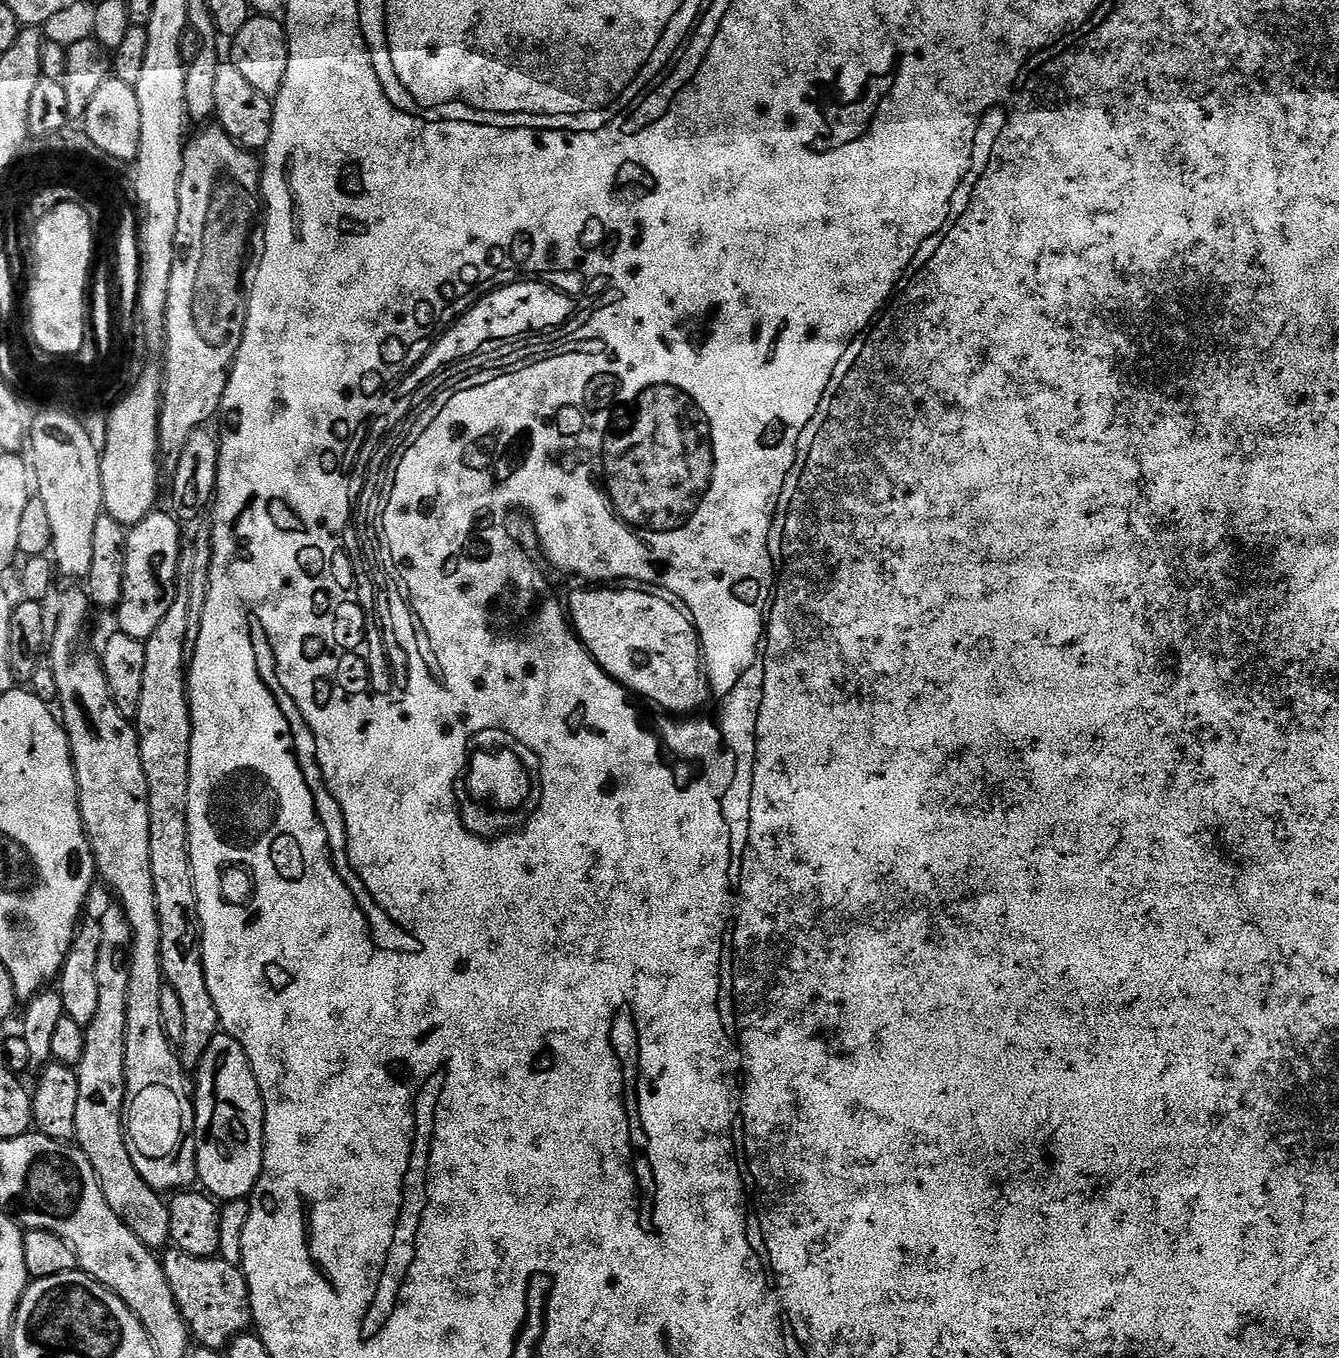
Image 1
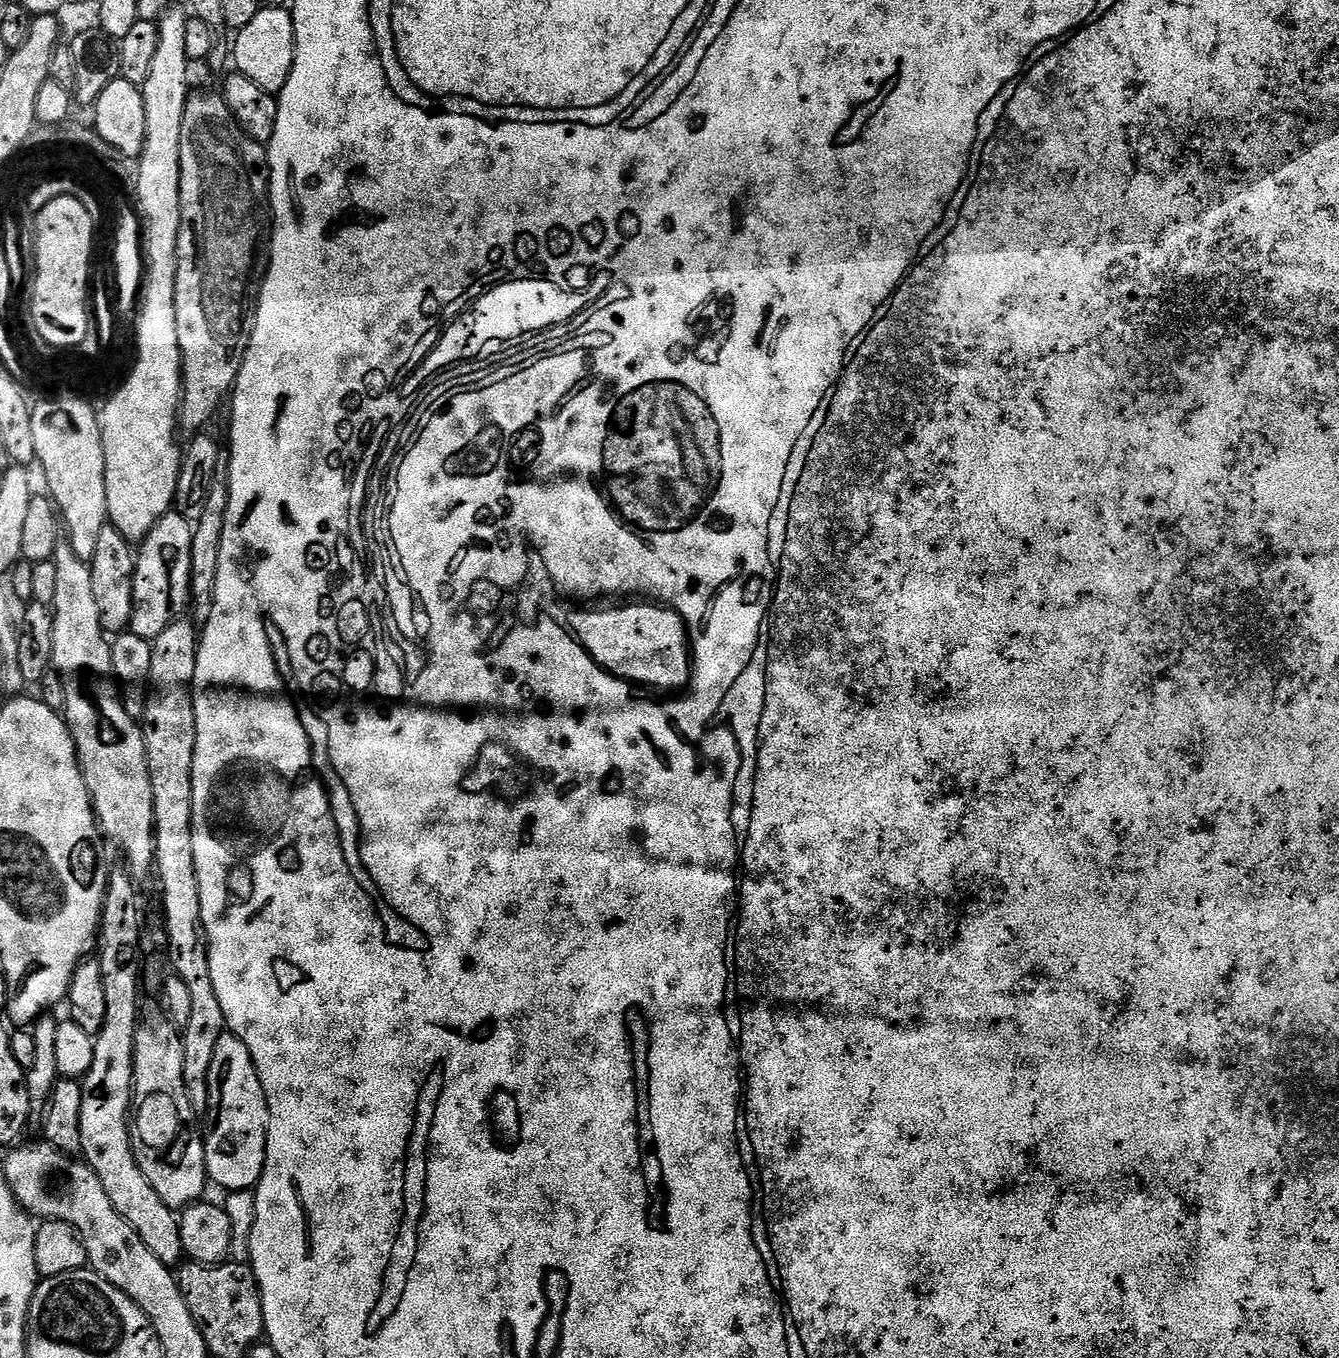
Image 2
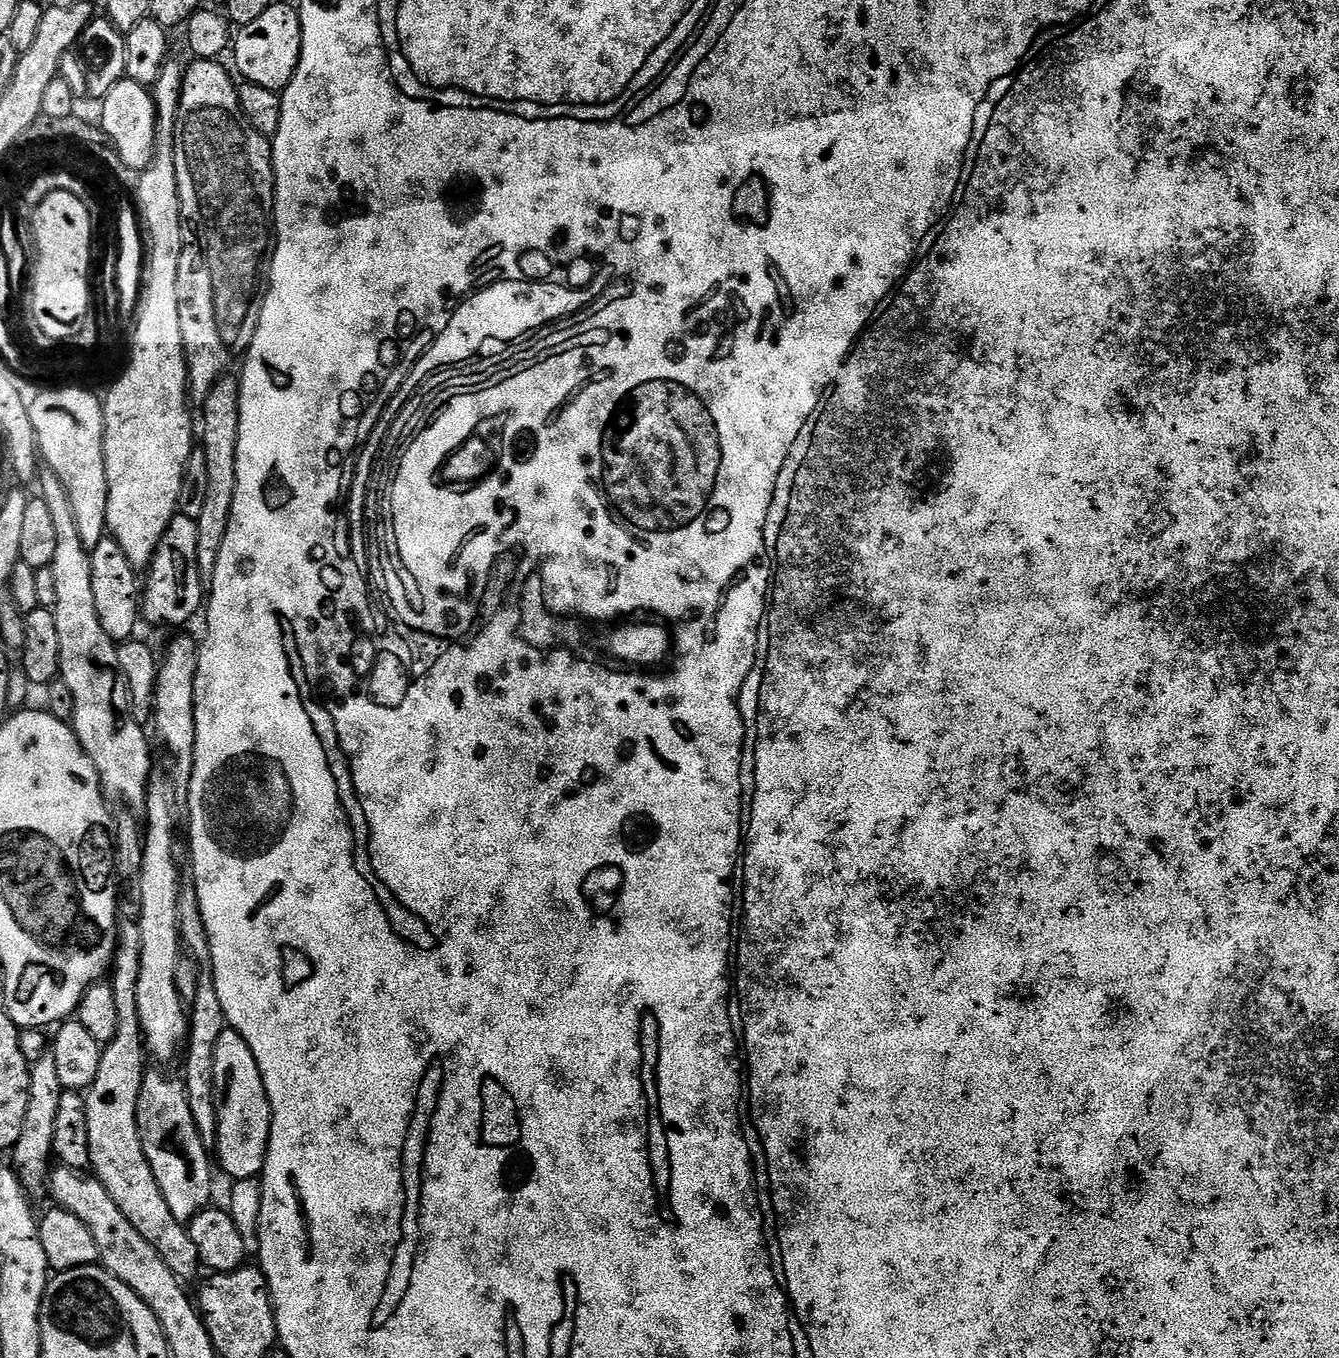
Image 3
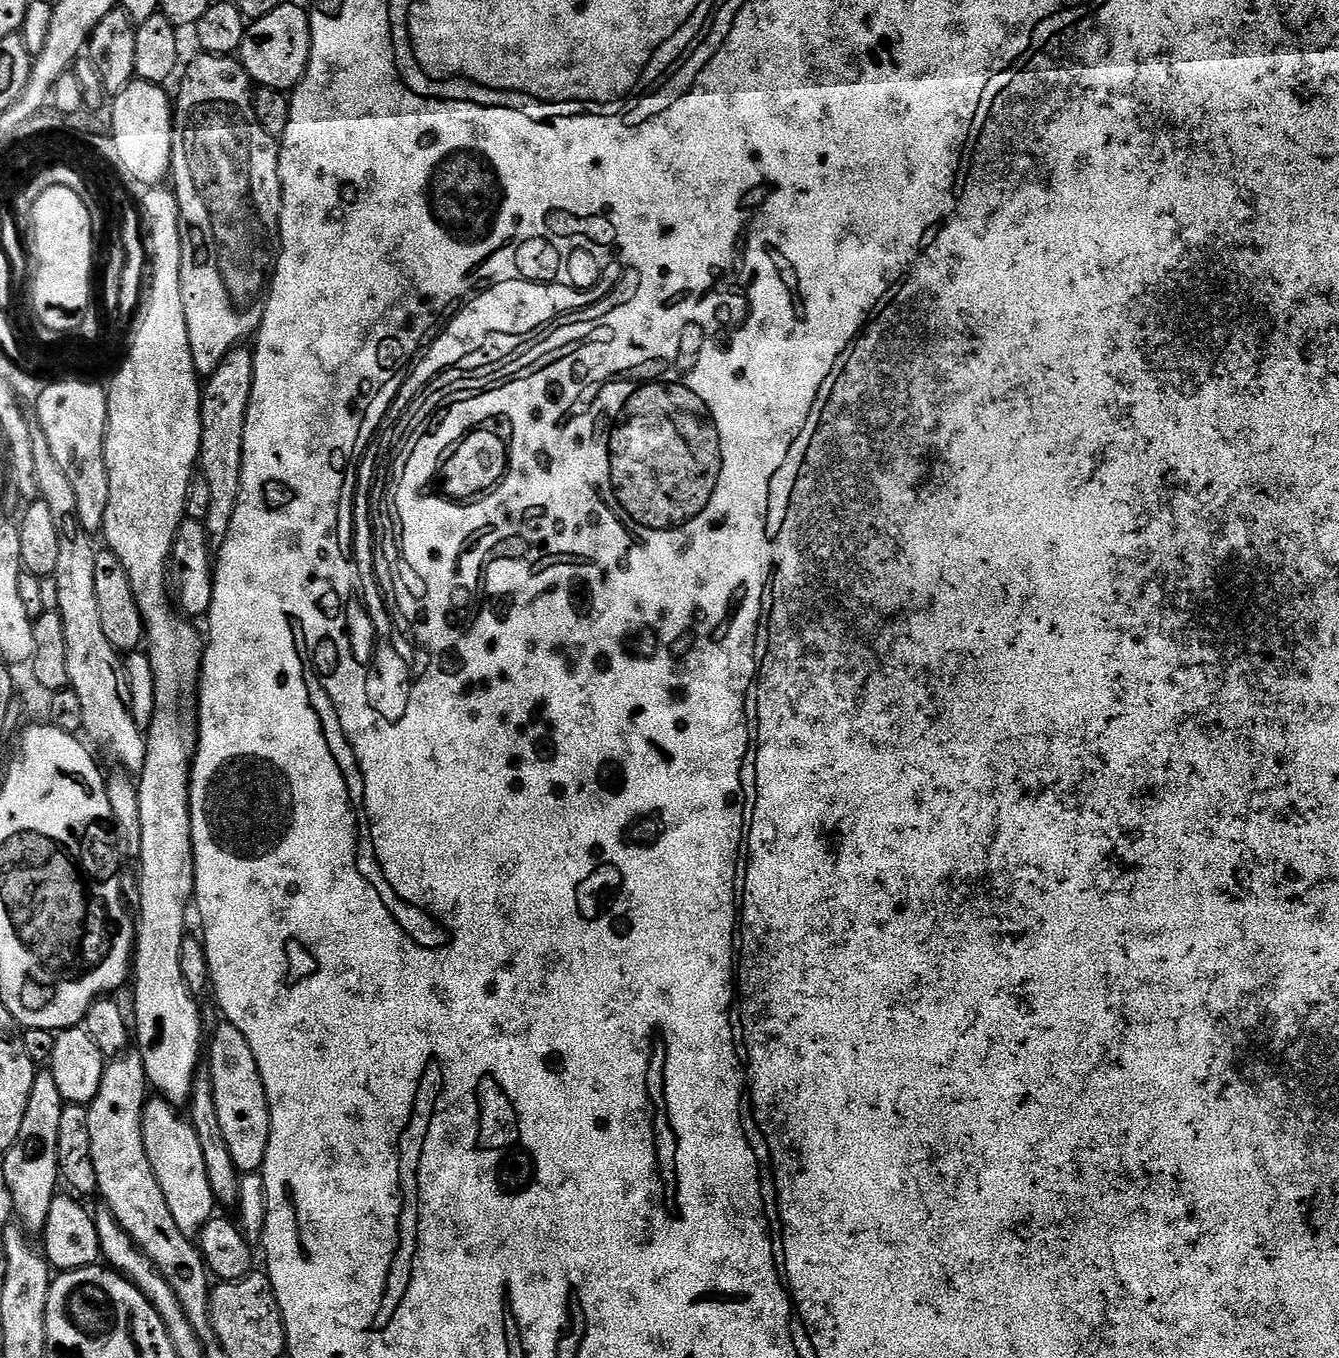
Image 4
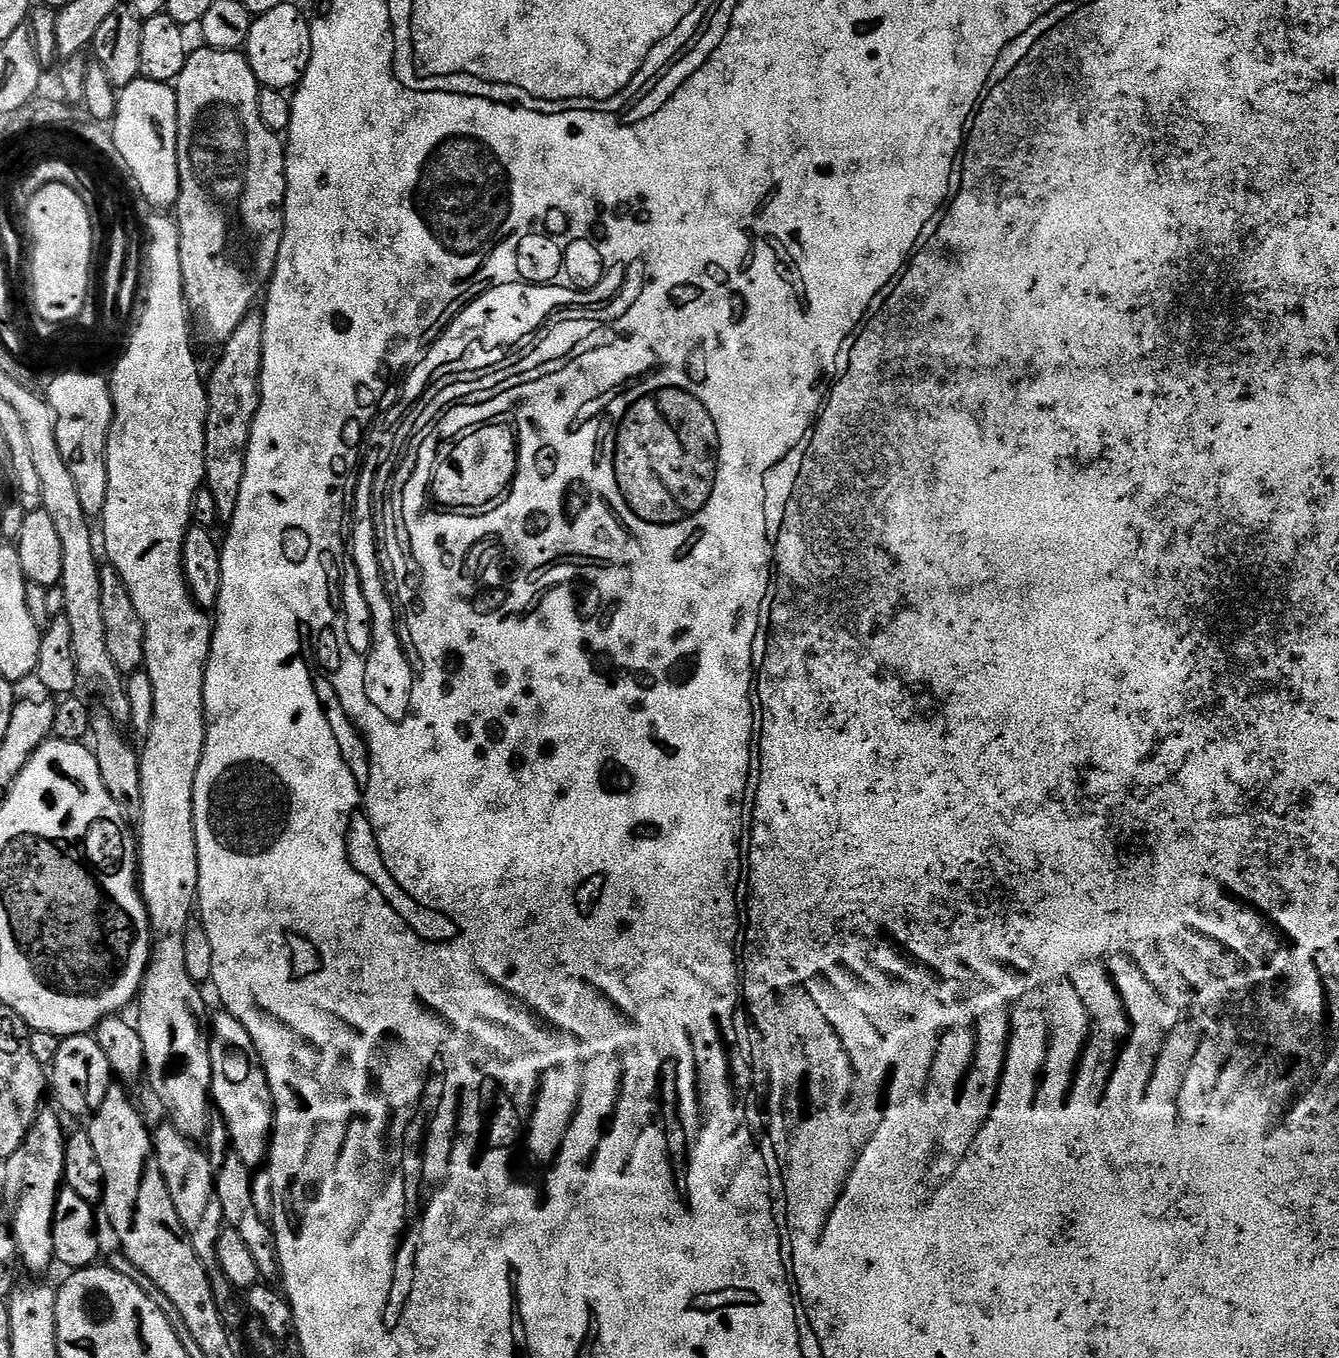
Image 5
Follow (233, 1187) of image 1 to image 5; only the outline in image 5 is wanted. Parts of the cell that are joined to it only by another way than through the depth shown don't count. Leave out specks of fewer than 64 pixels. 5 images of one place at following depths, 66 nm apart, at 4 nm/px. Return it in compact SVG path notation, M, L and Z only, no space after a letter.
M221 1011L219 1015L210 1024L211 1099L214 1101L215 1111L224 1117L238 1158L242 1158L248 1168L256 1170L267 1161L274 1131L270 1086L254 1042L250 1034L246 1034L246 1026L242 1026L242 1022L238 1022L238 1018L234 1018L229 1012Z

